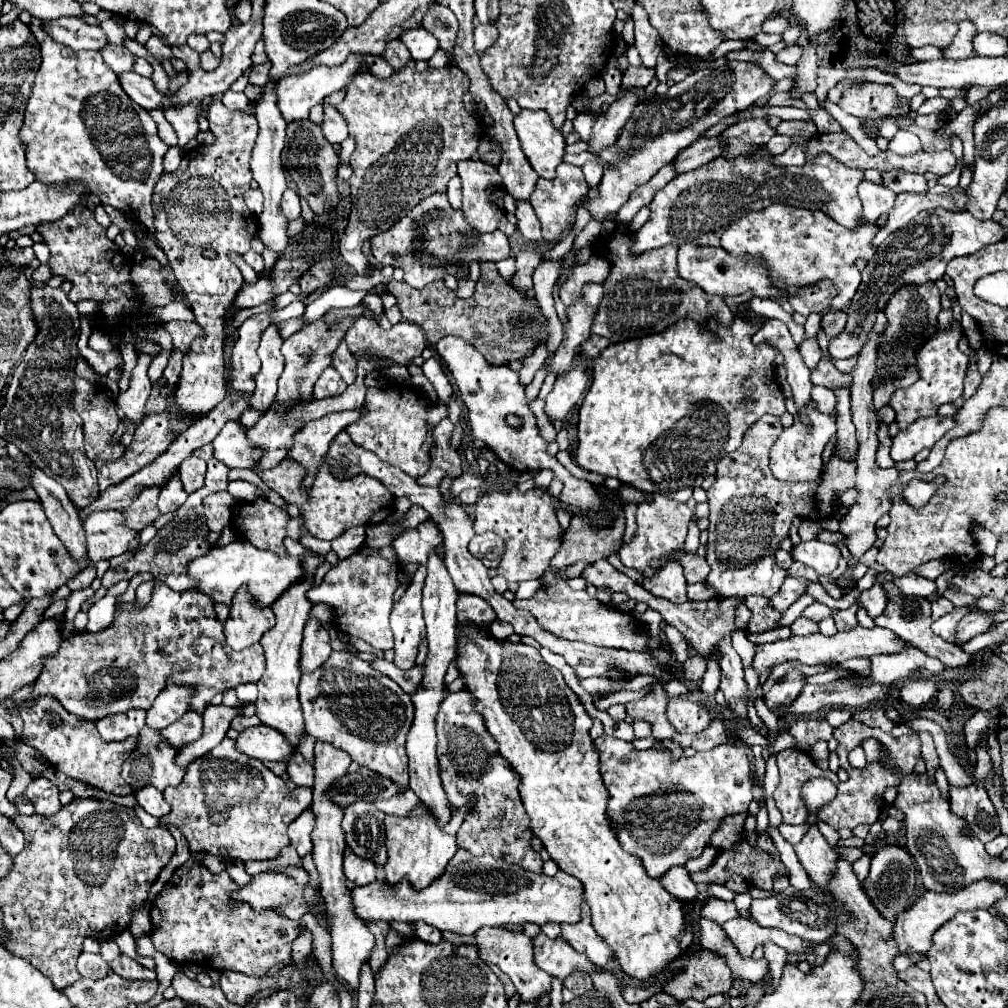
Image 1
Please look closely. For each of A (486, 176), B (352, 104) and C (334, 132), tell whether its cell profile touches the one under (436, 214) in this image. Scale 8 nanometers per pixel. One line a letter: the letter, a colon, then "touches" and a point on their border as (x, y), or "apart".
A: touches (473, 226)
B: touches (406, 213)
C: apart

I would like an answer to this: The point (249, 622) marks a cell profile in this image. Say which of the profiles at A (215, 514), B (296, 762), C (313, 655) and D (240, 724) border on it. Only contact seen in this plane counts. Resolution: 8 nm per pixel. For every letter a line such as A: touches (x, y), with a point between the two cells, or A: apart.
A: apart
B: apart
C: apart
D: apart

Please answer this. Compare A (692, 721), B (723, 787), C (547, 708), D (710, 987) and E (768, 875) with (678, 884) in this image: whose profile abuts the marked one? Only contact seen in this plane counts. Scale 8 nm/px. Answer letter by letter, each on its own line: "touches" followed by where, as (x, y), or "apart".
A: apart
B: touches (669, 868)
C: touches (669, 892)
D: apart
E: touches (691, 879)

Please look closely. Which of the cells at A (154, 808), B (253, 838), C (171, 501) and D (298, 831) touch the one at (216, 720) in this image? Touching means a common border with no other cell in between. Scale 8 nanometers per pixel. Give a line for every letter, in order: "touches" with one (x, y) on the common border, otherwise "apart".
A: apart
B: touches (206, 752)
C: apart
D: apart

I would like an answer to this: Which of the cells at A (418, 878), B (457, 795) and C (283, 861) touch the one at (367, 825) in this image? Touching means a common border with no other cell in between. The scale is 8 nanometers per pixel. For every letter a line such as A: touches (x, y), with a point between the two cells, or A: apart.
A: touches (385, 847)
B: apart
C: apart

